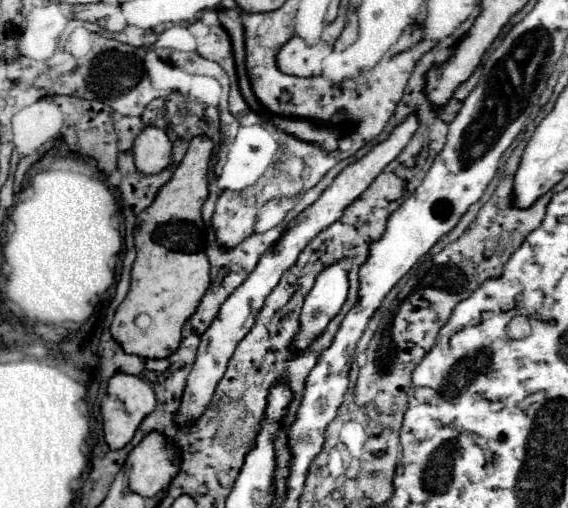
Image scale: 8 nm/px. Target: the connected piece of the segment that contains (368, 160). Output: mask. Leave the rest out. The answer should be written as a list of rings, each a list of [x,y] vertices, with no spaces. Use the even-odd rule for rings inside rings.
[[[409,114],[399,126],[393,128],[393,132],[389,134],[387,140],[379,142],[377,146],[373,146],[363,158],[359,158],[357,162],[349,164],[347,168],[341,170],[341,174],[333,180],[333,184],[319,196],[319,200],[315,204],[311,204],[309,208],[305,208],[297,220],[291,220],[289,228],[285,230],[285,234],[273,244],[273,248],[261,256],[261,260],[257,262],[255,270],[249,274],[249,278],[221,304],[219,314],[215,316],[215,320],[211,322],[211,326],[207,328],[207,332],[201,336],[201,348],[197,350],[197,360],[193,364],[193,370],[187,378],[187,388],[181,400],[181,410],[177,414],[177,422],[185,424],[191,422],[195,418],[199,418],[205,410],[205,406],[211,402],[213,392],[217,382],[223,378],[225,368],[229,358],[235,352],[235,346],[239,344],[239,340],[243,340],[247,336],[247,332],[253,328],[255,318],[259,314],[259,310],[263,308],[265,298],[271,294],[271,290],[277,286],[281,274],[285,270],[289,270],[297,256],[303,252],[303,248],[327,226],[331,226],[335,220],[339,220],[339,216],[343,214],[343,210],[347,208],[347,204],[351,204],[351,200],[357,200],[365,188],[381,174],[381,170],[399,156],[399,152],[405,148],[405,144],[411,140],[411,136],[415,134],[415,130],[419,128],[419,118],[417,114]]]

